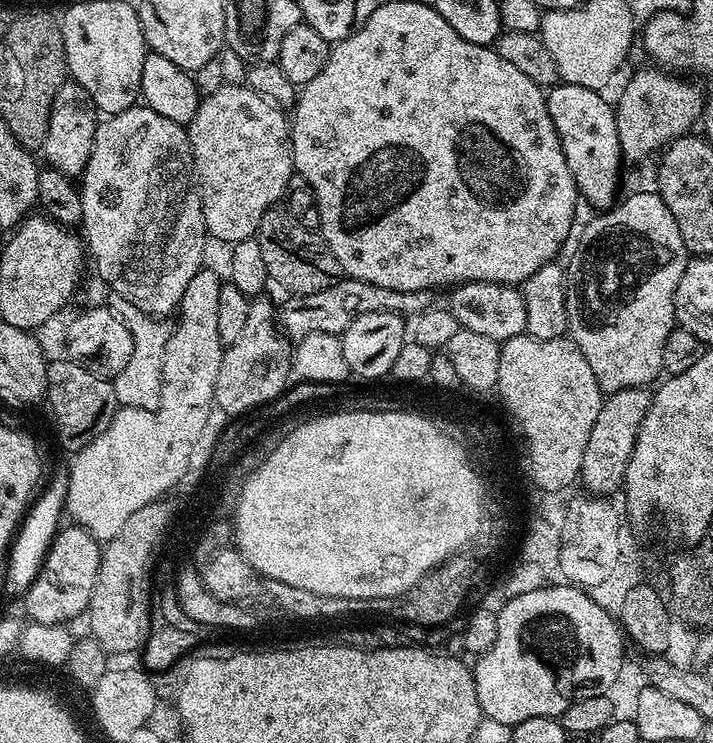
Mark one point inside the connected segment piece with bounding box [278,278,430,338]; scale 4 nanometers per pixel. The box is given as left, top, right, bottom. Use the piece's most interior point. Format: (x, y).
(329, 311)

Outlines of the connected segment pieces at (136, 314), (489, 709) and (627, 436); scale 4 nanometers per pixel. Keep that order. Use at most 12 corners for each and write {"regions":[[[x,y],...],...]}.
{"regions":[[[126,298],[112,311],[134,338],[112,380],[117,405],[154,412],[172,328]],[[583,587],[499,605],[472,668],[511,726],[613,691],[626,636]],[[643,387],[601,403],[582,454],[579,483],[608,498],[651,401]]]}

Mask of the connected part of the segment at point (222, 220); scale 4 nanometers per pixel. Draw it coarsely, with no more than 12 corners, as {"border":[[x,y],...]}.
{"border":[[224,83],[186,131],[207,235],[255,237],[294,175],[289,117]]}

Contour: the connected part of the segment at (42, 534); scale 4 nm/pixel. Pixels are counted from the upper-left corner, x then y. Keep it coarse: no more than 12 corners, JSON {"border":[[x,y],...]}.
{"border":[[67,465],[25,513],[9,547],[4,588],[21,597],[59,532]]}

